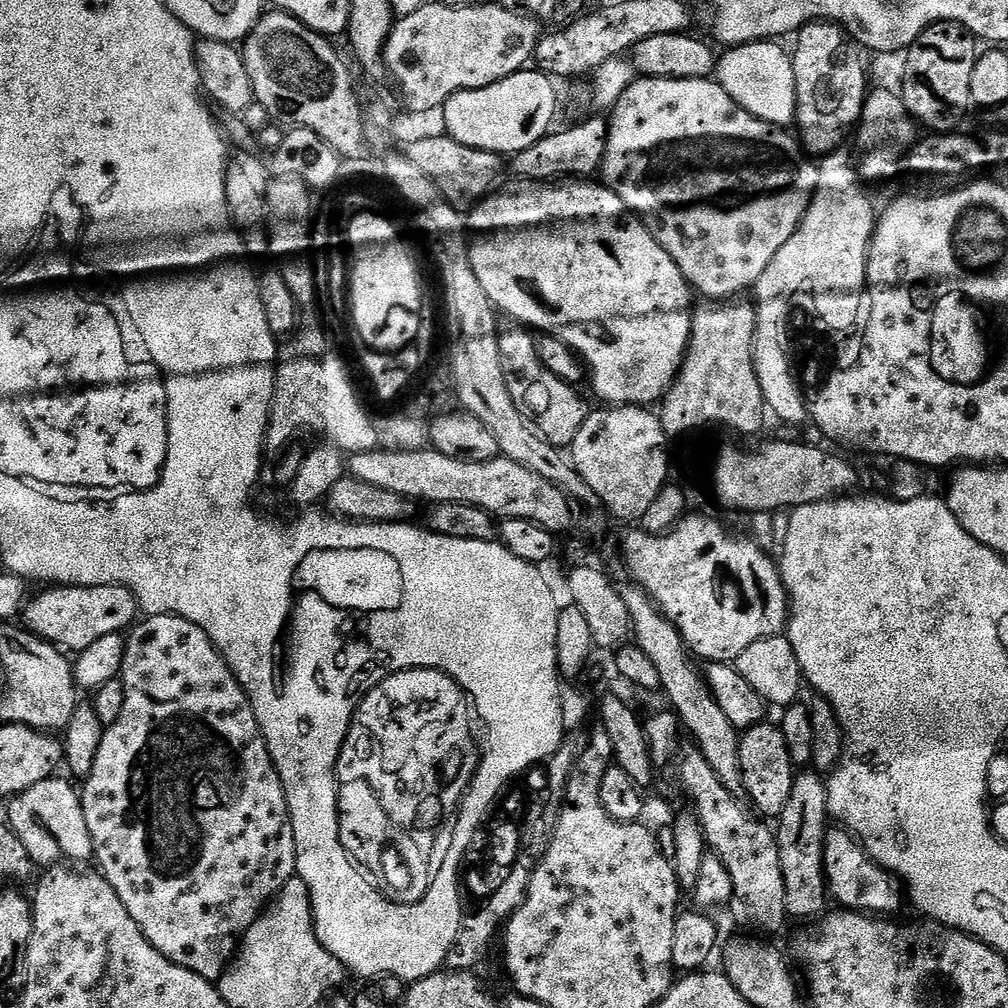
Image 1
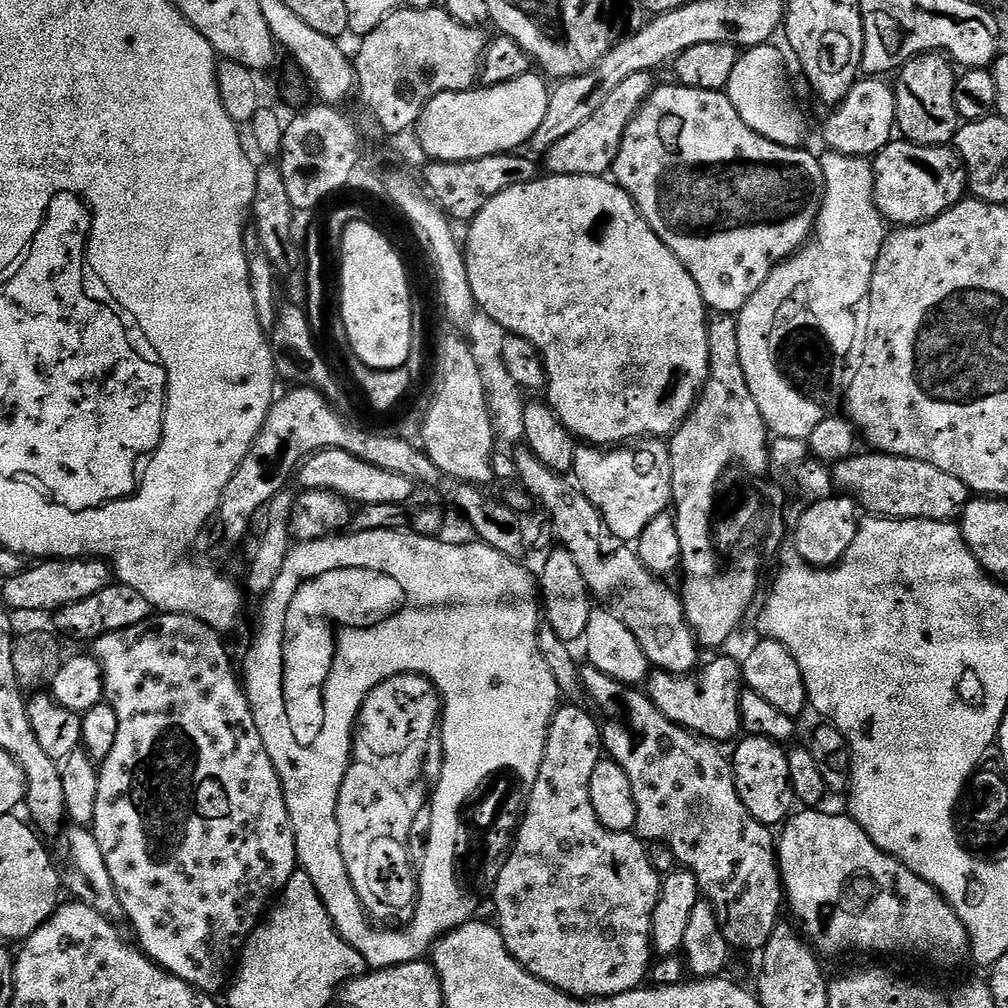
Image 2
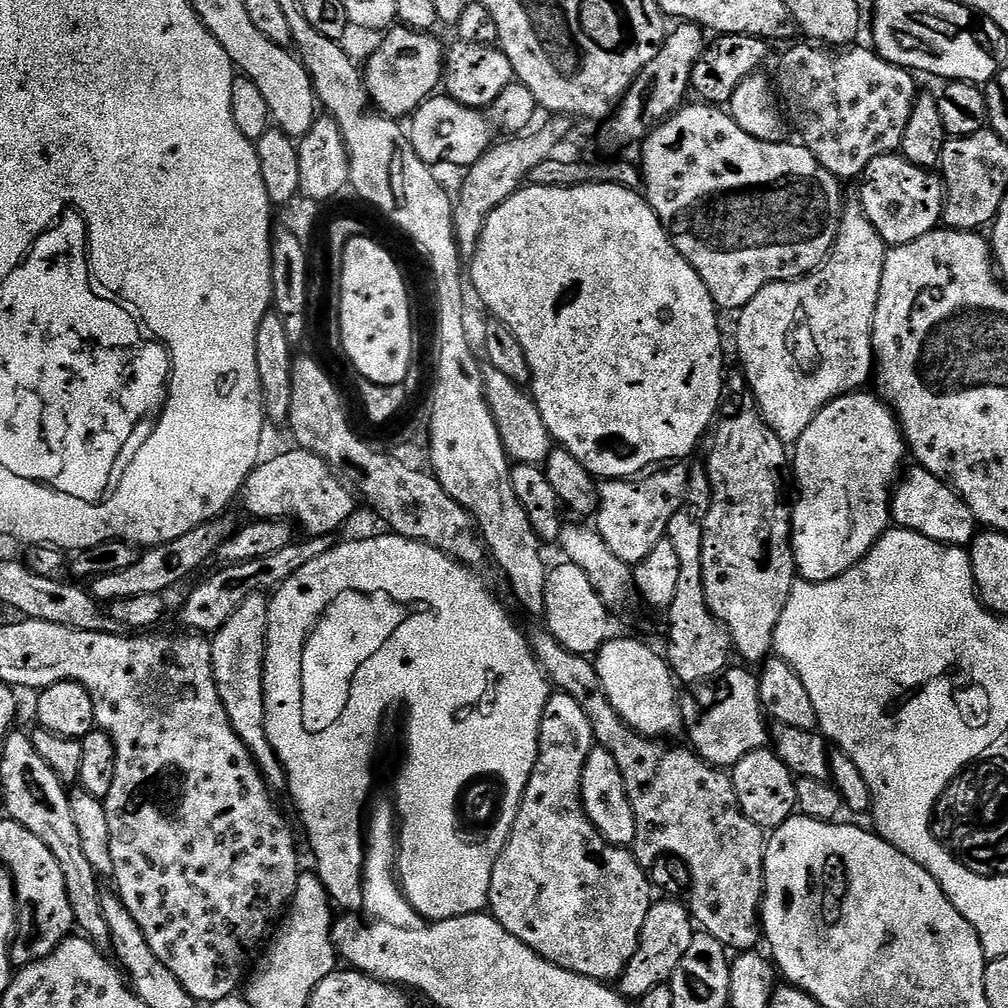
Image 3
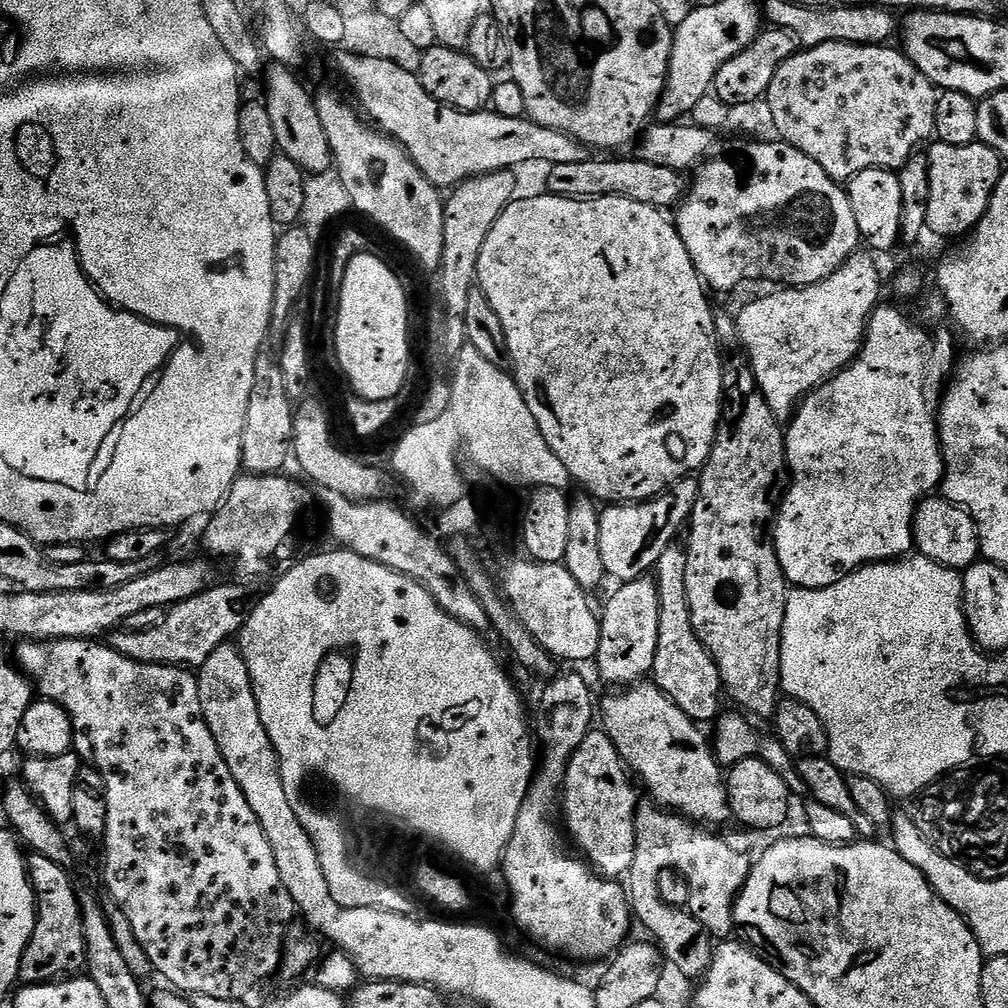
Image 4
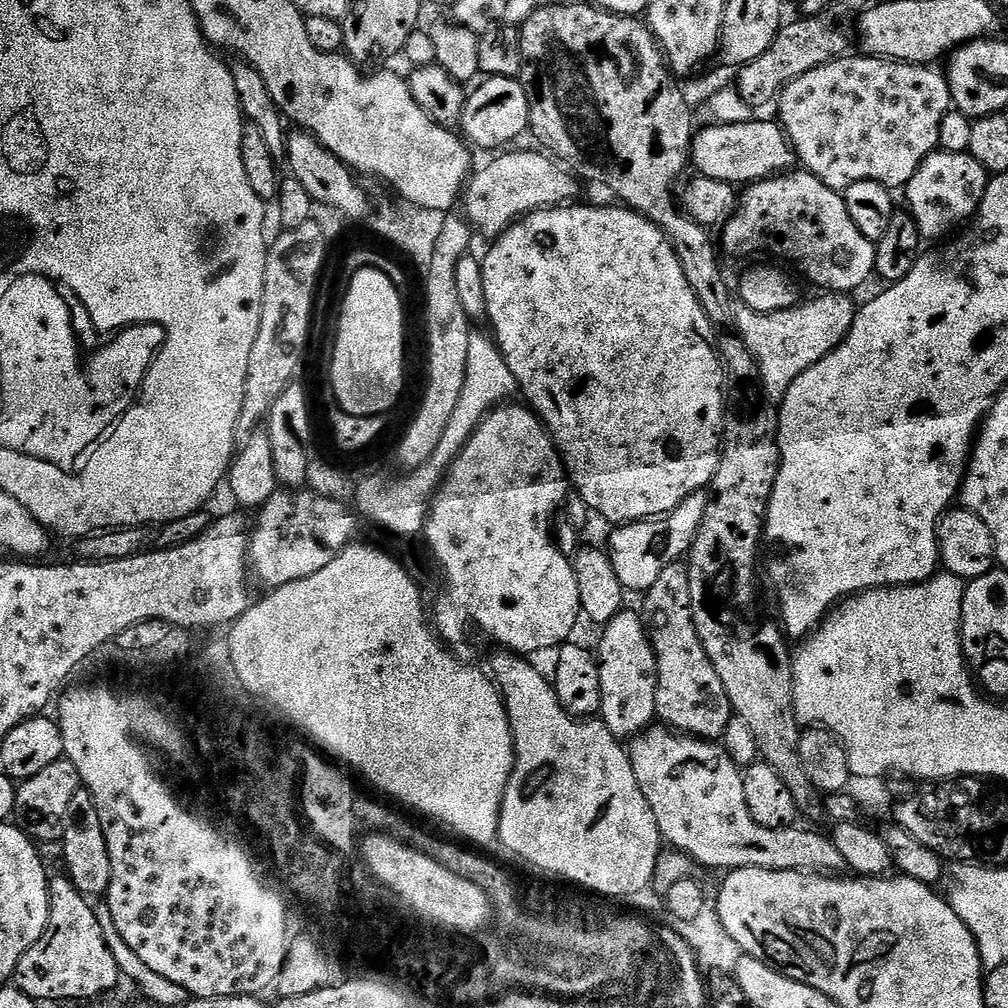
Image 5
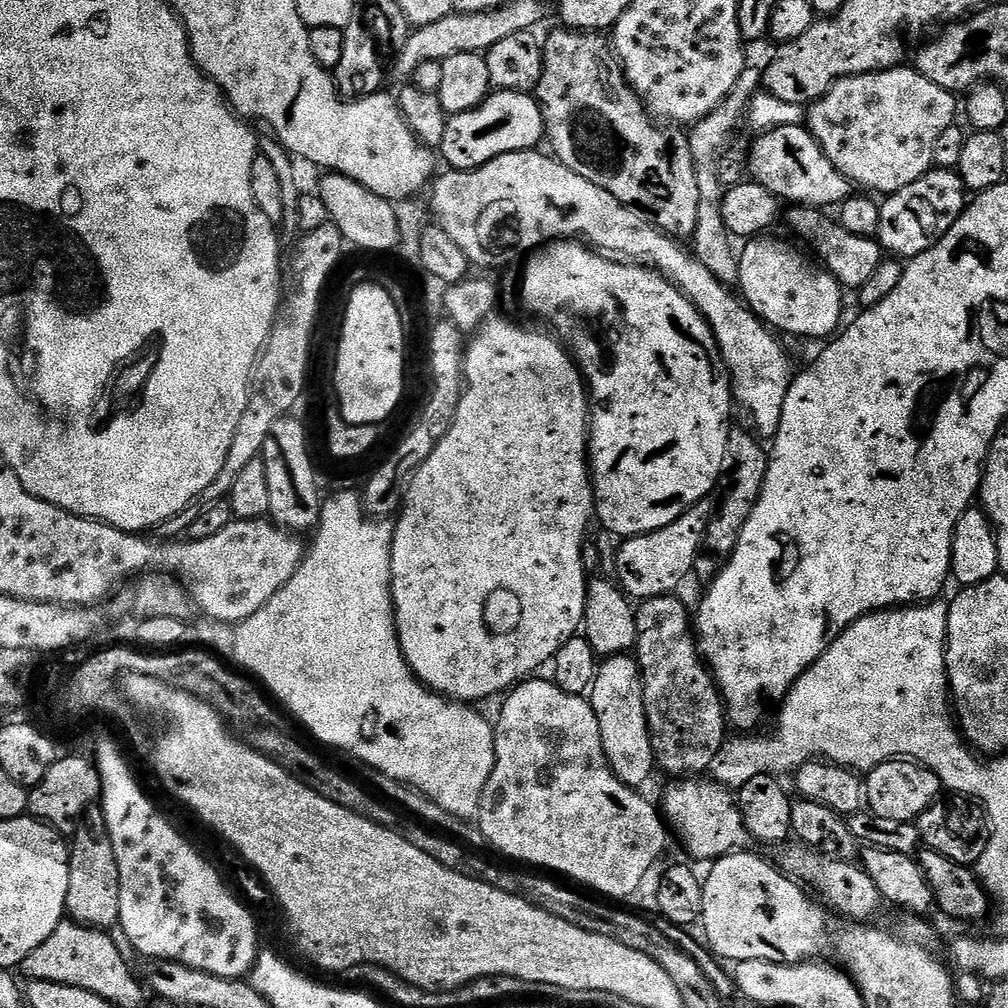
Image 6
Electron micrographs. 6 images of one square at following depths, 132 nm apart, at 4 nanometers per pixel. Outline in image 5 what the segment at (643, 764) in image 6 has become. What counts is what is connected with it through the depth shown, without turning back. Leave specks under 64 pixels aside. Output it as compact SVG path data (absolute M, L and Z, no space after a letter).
M621 610L610 623L603 625L598 647L600 661L600 677L602 678L602 702L598 713L599 719L610 730L610 734L621 738L631 738L640 735L657 719L655 706L655 692L660 684L658 682L658 662L656 651L652 645L651 635L642 619L641 613Z

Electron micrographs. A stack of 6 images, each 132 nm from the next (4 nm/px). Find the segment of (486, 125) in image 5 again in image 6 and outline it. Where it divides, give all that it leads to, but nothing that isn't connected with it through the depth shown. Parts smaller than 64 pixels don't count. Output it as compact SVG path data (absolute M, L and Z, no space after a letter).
M493 90L474 110L449 115L438 152L449 169L472 172L502 154L533 151L544 139L544 119L535 95Z

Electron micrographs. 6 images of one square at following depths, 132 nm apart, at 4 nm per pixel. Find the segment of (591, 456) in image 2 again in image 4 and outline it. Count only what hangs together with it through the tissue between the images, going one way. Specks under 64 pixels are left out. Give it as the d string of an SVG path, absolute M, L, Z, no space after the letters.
M685 478L672 485L667 492L643 502L616 502L600 513L602 526L602 566L616 582L647 577L662 558L663 552L677 539L680 527L692 518L698 499L695 479Z

